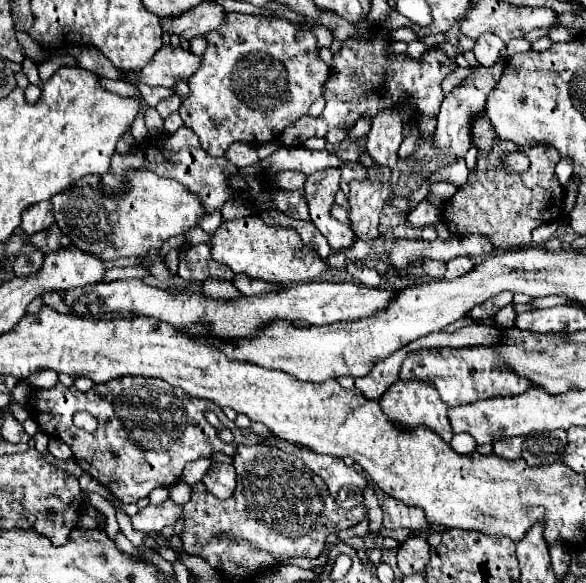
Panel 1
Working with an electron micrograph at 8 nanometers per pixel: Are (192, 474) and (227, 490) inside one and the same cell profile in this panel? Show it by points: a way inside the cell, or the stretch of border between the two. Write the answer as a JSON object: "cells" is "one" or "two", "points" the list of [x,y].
{"cells":"two","points":[[202,482],[203,477],[207,474],[207,471],[209,471],[211,465],[214,462]]}

